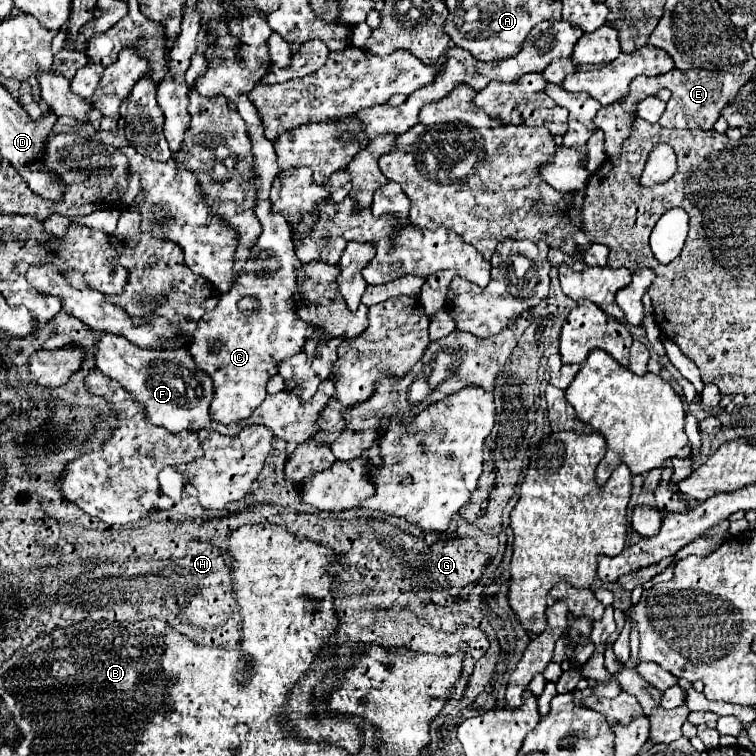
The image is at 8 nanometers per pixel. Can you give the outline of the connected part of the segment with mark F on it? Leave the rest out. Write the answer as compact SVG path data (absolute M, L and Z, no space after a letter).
M98 333L98 341L92 345L92 355L96 367L106 377L118 381L138 401L138 405L146 409L146 417L150 417L150 423L154 425L166 427L172 433L212 429L222 435L234 435L242 429L242 423L220 425L210 419L210 377L198 369L194 357L184 347L174 351L140 349L138 345L122 337L114 337L112 333Z

